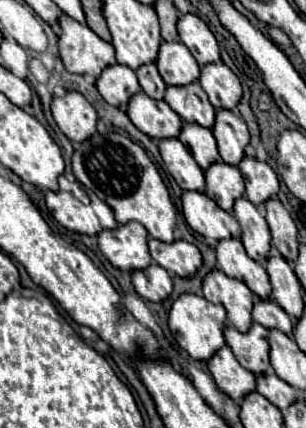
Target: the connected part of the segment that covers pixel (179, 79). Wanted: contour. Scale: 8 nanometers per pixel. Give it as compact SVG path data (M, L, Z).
M161 41L155 65L167 85L185 85L199 75L195 57L181 41Z

